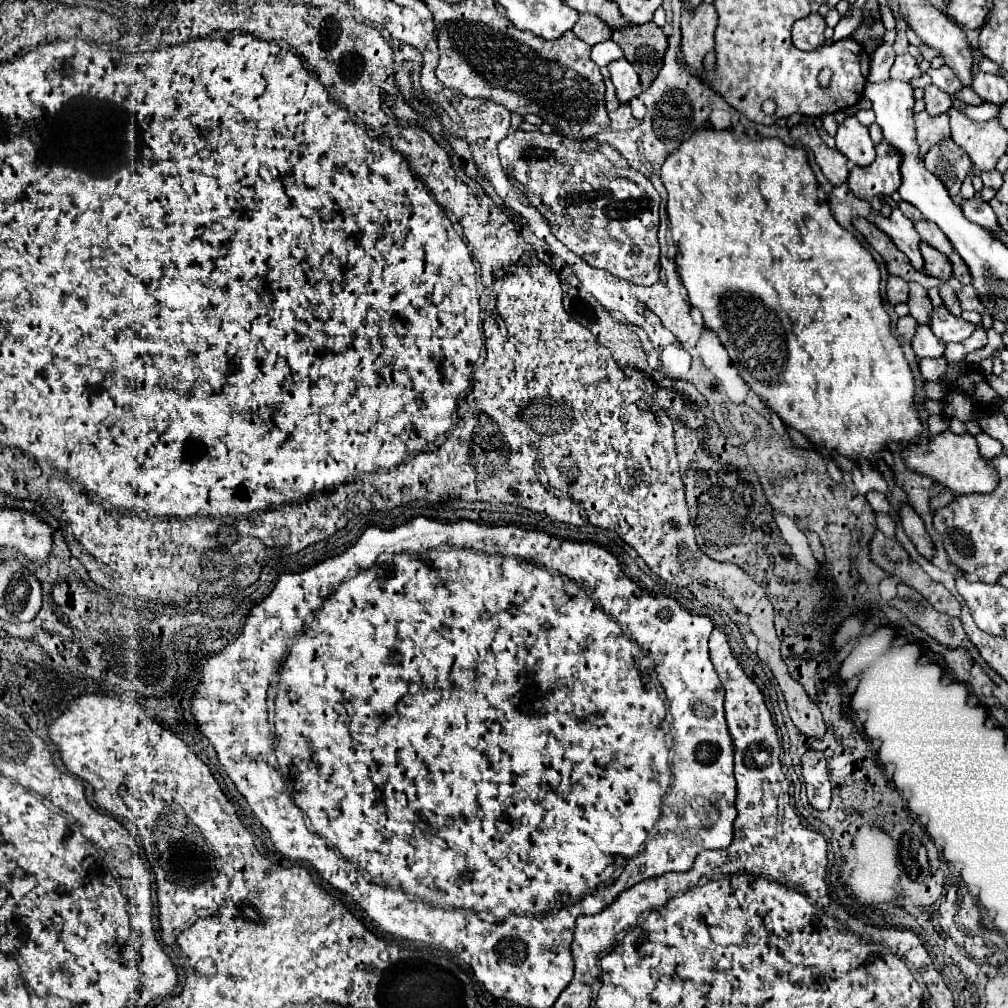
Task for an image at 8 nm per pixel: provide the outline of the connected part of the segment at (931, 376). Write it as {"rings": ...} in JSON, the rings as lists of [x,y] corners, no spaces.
{"rings":[[[922,358],[918,360],[918,366],[924,380],[940,380],[940,376],[946,372],[944,358]]]}

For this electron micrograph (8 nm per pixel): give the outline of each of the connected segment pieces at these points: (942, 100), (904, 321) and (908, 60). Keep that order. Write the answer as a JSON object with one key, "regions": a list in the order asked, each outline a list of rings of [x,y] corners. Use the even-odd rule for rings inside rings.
{"regions":[[[[930,84],[930,86],[924,88],[924,102],[926,102],[926,112],[930,116],[938,116],[938,114],[948,112],[952,98],[948,94],[944,94],[938,86]]],[[[904,316],[904,318],[900,318],[900,320],[898,320],[898,324],[896,324],[898,338],[900,338],[902,342],[910,342],[910,340],[912,340],[912,336],[914,336],[916,324],[918,324],[918,322],[916,322],[912,316]]],[[[910,54],[896,56],[894,72],[890,72],[890,76],[892,76],[894,80],[904,80],[904,82],[908,82],[908,80],[914,78],[914,76],[920,76],[918,66],[916,66],[916,60],[914,60]]]]}

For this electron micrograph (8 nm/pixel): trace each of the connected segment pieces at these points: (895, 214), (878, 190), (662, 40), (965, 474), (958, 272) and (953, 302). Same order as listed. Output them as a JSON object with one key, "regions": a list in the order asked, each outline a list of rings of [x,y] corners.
{"regions":[[[[892,208],[890,216],[884,216],[876,210],[872,210],[872,218],[874,218],[874,224],[890,236],[890,240],[898,246],[898,250],[902,250],[912,266],[916,270],[922,268],[922,256],[920,256],[920,250],[918,250],[918,244],[920,244],[920,236],[918,232],[914,230],[912,226],[912,220],[908,220],[898,208]]],[[[886,142],[876,144],[876,160],[866,168],[852,168],[848,176],[848,188],[854,196],[872,202],[874,196],[890,196],[898,190],[900,178],[900,160],[898,152]]],[[[654,22],[624,26],[622,30],[614,30],[612,40],[622,48],[624,58],[638,72],[644,88],[648,88],[654,74],[660,70],[662,54],[666,50],[666,36],[662,28],[658,28]]],[[[950,430],[934,436],[928,444],[910,444],[902,450],[902,460],[906,464],[908,470],[928,476],[934,482],[942,484],[944,488],[952,490],[954,494],[962,496],[962,494],[986,494],[992,492],[996,488],[996,474],[994,468],[980,458],[978,454],[978,446],[974,436],[970,434],[962,434],[956,436]]],[[[950,252],[948,254],[948,260],[952,262],[952,276],[962,284],[970,284],[970,274],[966,274],[966,264],[962,262],[962,258],[956,254],[956,252]]],[[[944,282],[940,288],[940,296],[942,296],[942,302],[944,302],[944,306],[954,314],[954,316],[960,316],[960,302],[958,302],[958,298],[956,298],[956,292],[950,288],[950,284],[948,282]]]]}

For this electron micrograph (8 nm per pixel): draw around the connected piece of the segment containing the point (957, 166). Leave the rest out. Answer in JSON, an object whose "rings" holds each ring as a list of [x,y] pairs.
{"rings":[[[946,140],[930,148],[930,152],[924,156],[924,162],[926,162],[926,168],[946,184],[950,196],[958,198],[962,182],[968,170],[972,168],[972,162],[964,154],[964,150],[960,150],[954,144],[954,140]]]}

